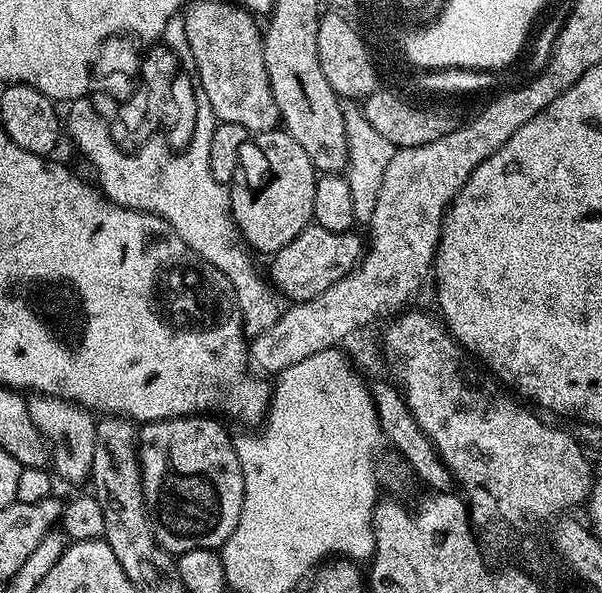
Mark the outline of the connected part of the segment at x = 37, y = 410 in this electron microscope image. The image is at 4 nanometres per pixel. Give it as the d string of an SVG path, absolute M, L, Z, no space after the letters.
M31 393L26 396L26 401L29 417L33 417L33 425L37 425L37 429L47 441L50 470L67 483L86 484L93 469L96 416L86 407L52 395Z

